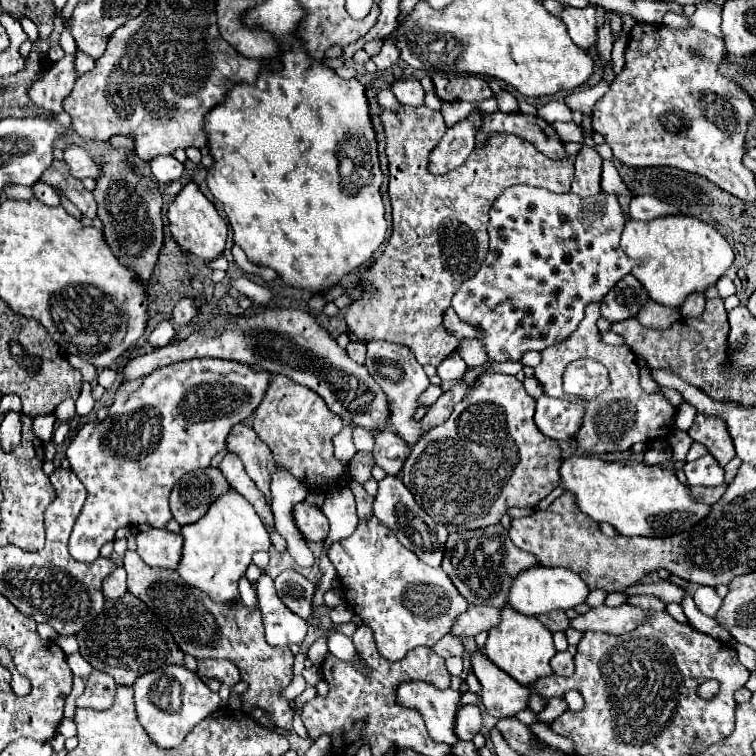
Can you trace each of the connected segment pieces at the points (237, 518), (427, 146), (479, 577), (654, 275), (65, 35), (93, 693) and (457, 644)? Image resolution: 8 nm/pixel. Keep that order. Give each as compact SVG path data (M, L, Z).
M229 491L219 497L219 501L215 501L215 505L211 505L211 509L197 523L183 525L181 535L183 555L177 573L185 583L205 591L215 603L235 599L239 595L239 579L251 565L251 555L259 549L271 547L271 539L263 521L237 491Z
M399 105L397 111L383 109L381 123L385 129L385 155L389 161L389 197L393 207L393 233L383 249L383 255L361 275L359 285L365 289L365 297L355 301L347 309L347 327L363 343L383 339L407 345L421 365L439 365L445 357L459 349L461 337L445 329L443 317L451 307L455 291L475 275L475 269L483 265L489 251L489 209L493 201L511 185L531 185L543 187L555 193L569 193L573 181L573 161L571 159L549 159L539 153L531 143L499 133L491 137L487 149L475 149L467 161L449 173L433 175L429 171L429 155L445 133L445 123L439 111L411 105Z
M497 523L485 529L451 533L445 543L445 557L443 557L443 571L451 577L453 585L463 593L463 597L471 605L489 605L489 607L505 607L509 599L511 581L525 571L539 565L533 553L527 553L513 545L507 529Z
M675 215L675 217L659 217L657 221L627 221L621 233L621 249L627 253L629 259L635 259L637 265L631 269L631 275L645 287L649 299L657 301L659 305L679 309L691 293L705 293L711 285L715 285L723 273L733 263L733 249L721 237L717 229L699 221L689 215Z
M71 18L63 19L63 25L65 25L65 29L63 29L63 33L61 33L61 39L59 39L59 45L63 47L63 51L65 53L73 53L75 55L75 51L77 51L77 45L75 45L75 39L71 37Z
M93 671L89 679L85 681L85 691L81 697L77 697L77 707L87 707L95 711L105 711L113 705L115 695L115 681L107 677L107 673Z
M451 635L441 637L441 639L433 645L433 651L435 651L439 657L443 657L443 659L453 657L453 655L459 655L459 657L465 655L465 649L463 649L463 645L461 645L461 639L451 637Z

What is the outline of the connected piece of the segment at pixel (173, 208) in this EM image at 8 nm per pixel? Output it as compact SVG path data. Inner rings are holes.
M191 181L179 191L179 195L173 199L173 203L167 209L167 219L169 219L171 235L183 251L193 253L205 261L213 261L223 253L225 239L227 239L227 223L217 213L215 205L201 193L197 183Z

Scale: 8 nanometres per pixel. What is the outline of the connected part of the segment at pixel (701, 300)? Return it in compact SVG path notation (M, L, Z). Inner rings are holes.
M695 295L695 297L687 299L687 305L681 309L681 313L683 313L683 317L701 317L703 309L705 309L705 297Z

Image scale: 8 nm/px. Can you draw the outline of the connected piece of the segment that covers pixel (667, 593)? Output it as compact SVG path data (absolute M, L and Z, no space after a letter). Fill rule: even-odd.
M667 581L637 583L637 585L631 585L631 589L625 589L625 593L627 595L653 595L653 597L659 597L665 605L679 603L683 597L683 589L677 585L671 585Z

